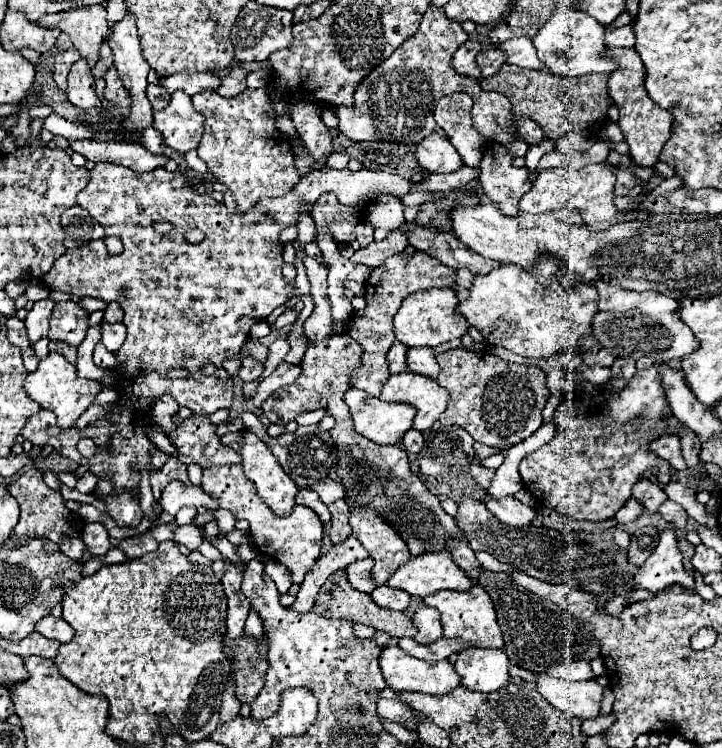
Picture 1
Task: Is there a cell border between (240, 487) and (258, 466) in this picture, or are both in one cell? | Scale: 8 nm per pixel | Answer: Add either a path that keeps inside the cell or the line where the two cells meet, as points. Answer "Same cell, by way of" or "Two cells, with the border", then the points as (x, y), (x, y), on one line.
Two cells, with the border (241, 464), (244, 476), (253, 484), (258, 496), (262, 498), (274, 514), (281, 517), (288, 516), (288, 514), (292, 513), (295, 505)

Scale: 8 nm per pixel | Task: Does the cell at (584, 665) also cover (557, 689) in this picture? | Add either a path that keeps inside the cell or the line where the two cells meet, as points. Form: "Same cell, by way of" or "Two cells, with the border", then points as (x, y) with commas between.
Two cells, with the border (547, 673), (547, 675), (565, 681), (588, 681), (596, 678)

